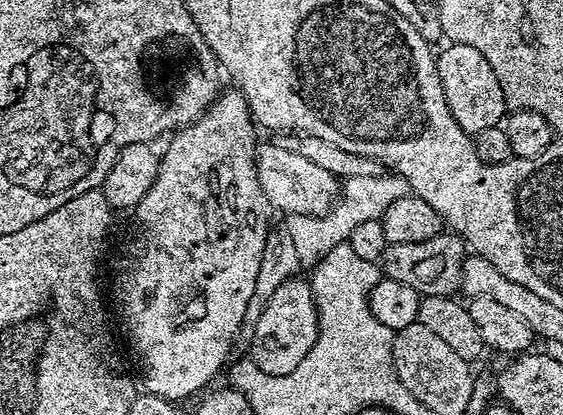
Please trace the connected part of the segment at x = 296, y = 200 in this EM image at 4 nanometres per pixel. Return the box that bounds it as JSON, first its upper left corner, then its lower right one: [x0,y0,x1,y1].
[257,142,339,215]

